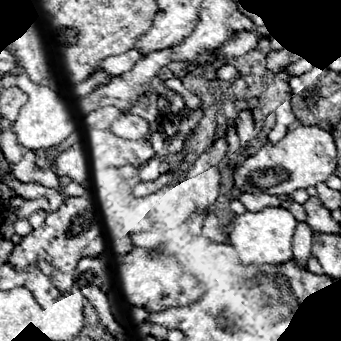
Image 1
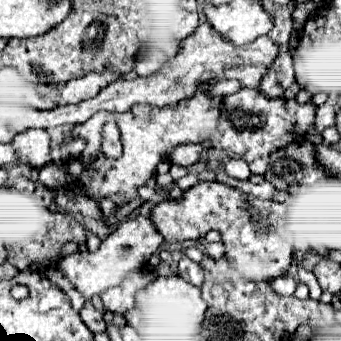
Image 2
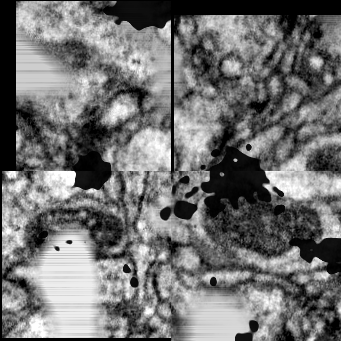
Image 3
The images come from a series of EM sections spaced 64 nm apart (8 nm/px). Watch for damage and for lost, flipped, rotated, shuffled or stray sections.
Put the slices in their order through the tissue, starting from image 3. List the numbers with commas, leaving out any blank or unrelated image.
3, 2, 1

